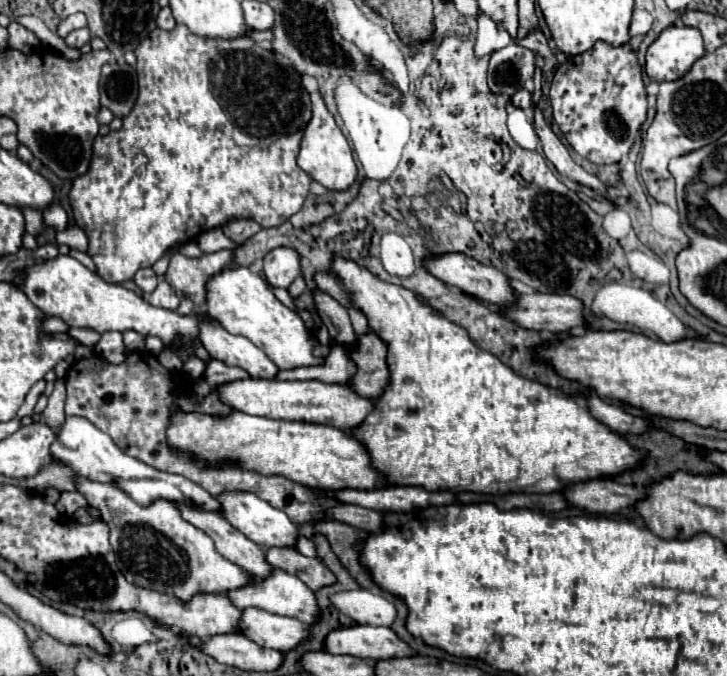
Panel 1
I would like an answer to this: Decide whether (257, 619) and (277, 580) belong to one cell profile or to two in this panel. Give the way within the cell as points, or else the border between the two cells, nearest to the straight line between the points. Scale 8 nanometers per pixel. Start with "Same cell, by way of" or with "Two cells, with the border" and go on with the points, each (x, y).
Two cells, with the border (241, 610), (248, 607), (257, 607), (268, 611), (268, 613), (298, 619), (298, 621), (308, 626)

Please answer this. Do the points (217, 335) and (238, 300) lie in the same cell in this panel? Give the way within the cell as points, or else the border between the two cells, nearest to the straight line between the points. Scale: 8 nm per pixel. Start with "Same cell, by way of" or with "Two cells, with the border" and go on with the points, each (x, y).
Two cells, with the border (205, 310), (214, 319), (217, 319), (232, 335), (246, 337), (256, 347), (262, 349), (279, 367), (281, 372)

